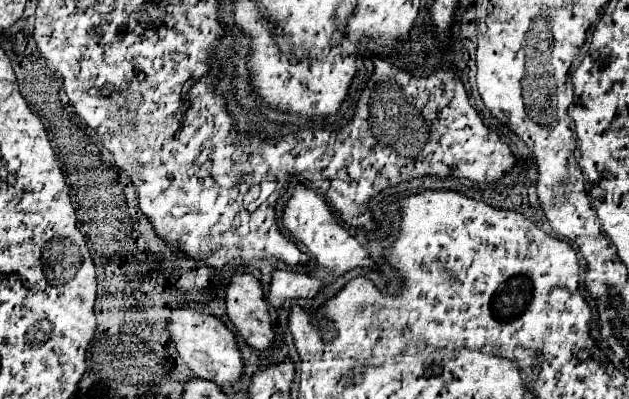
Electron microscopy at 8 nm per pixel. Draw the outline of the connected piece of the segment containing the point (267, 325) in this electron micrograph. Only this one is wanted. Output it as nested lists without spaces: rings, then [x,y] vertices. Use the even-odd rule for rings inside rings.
[[[235,274],[227,286],[227,314],[237,326],[243,340],[257,348],[269,350],[273,346],[275,334],[269,316],[269,308],[263,300],[261,282],[253,274]]]

